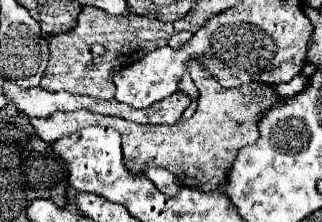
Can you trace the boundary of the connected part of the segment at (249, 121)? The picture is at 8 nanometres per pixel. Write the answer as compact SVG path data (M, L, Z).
M191 56L185 64L201 96L199 96L199 106L195 114L191 118L181 118L177 124L141 126L141 124L127 122L123 118L101 116L87 110L55 112L47 118L31 118L31 124L35 132L39 134L39 138L47 142L79 132L85 126L97 126L97 124L113 126L123 138L123 158L127 162L125 168L129 172L143 176L145 168L149 168L149 164L155 164L173 172L189 188L197 188L201 192L223 192L223 188L227 186L229 168L233 166L237 150L253 144L259 138L259 128L257 128L259 116L263 116L269 108L275 108L277 104L281 104L281 100L285 98L277 94L275 86L265 84L265 82L249 82L237 88L221 88L217 80L209 76L201 60L197 60L197 56Z

